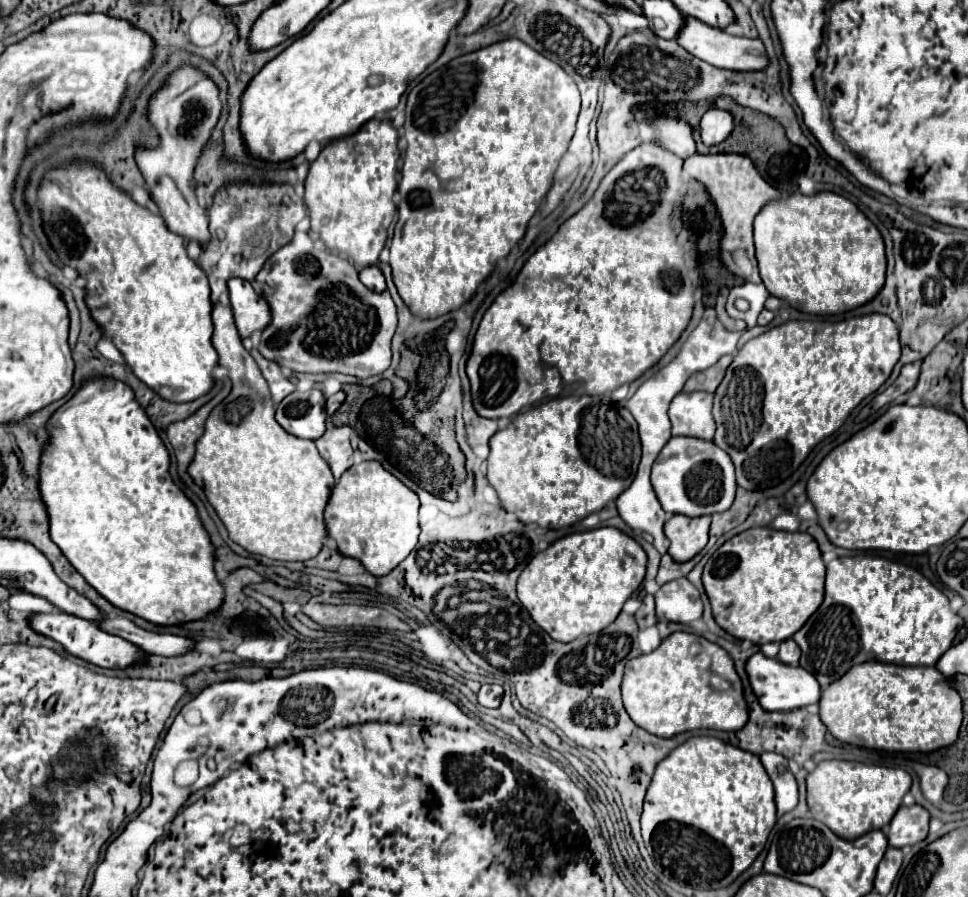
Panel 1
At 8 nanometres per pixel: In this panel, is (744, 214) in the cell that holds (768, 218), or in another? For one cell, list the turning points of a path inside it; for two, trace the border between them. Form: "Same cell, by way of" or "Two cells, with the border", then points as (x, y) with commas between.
Two cells, with the border (763, 282), (756, 258), (756, 247), (754, 246), (754, 220), (767, 203), (770, 203), (772, 200), (780, 200), (784, 196)

